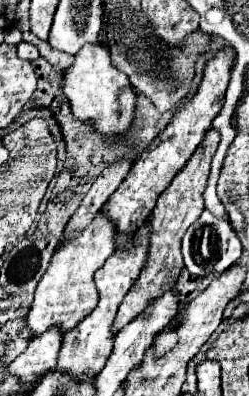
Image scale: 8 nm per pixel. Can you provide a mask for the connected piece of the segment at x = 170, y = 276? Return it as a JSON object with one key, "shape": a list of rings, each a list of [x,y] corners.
{"shape":[[[209,128],[203,142],[197,146],[197,150],[193,152],[193,156],[189,158],[189,162],[175,174],[175,178],[169,182],[169,186],[159,194],[157,198],[157,206],[151,212],[151,240],[149,240],[149,258],[137,278],[137,282],[133,284],[133,290],[129,290],[129,294],[125,296],[125,300],[119,306],[115,324],[113,324],[113,332],[119,332],[127,322],[131,322],[137,314],[141,314],[141,310],[145,310],[147,302],[153,298],[159,298],[163,294],[163,290],[167,290],[169,286],[173,286],[173,282],[177,280],[181,268],[183,268],[183,258],[181,258],[181,238],[185,234],[185,230],[201,216],[203,212],[203,190],[207,184],[207,176],[209,176],[209,166],[211,166],[211,158],[213,152],[217,150],[219,144],[219,130],[217,128]]]}

